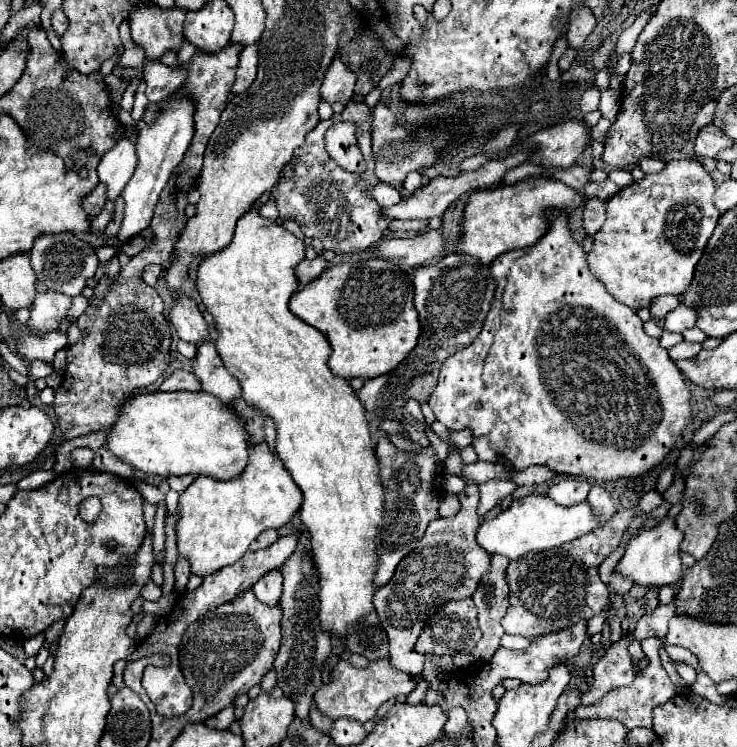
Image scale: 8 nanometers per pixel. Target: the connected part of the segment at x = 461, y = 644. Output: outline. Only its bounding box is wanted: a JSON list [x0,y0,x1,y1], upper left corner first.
[416,598,482,656]

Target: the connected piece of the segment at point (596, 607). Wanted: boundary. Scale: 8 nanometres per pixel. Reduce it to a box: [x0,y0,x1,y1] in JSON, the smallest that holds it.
[502,488,662,638]

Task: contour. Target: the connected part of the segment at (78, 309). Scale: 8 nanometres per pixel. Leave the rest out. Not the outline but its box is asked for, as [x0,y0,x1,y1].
[66,296,90,322]

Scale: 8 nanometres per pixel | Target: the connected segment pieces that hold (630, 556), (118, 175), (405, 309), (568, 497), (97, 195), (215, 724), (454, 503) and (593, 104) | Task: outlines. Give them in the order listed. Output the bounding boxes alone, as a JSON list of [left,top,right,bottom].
[[616,518,684,588],[98,138,136,202],[290,260,420,378],[548,480,592,506],[84,184,106,216],[206,706,236,730],[438,494,460,518],[580,86,600,114]]

